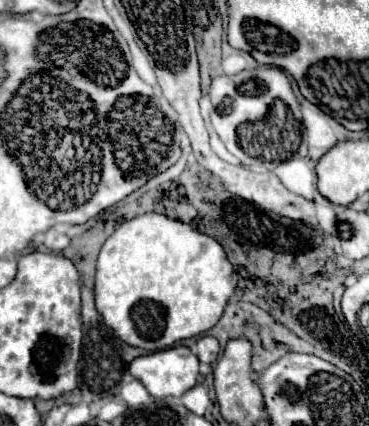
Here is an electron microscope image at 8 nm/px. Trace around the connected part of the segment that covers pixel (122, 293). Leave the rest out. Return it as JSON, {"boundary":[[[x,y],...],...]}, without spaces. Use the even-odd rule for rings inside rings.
{"boundary":[[[147,212],[123,222],[103,244],[97,260],[95,274],[95,304],[105,324],[121,336],[127,344],[145,348],[149,352],[175,346],[175,342],[199,336],[213,328],[227,300],[233,296],[239,282],[239,274],[229,262],[225,248],[213,238],[187,222],[169,218],[165,214]]]}

